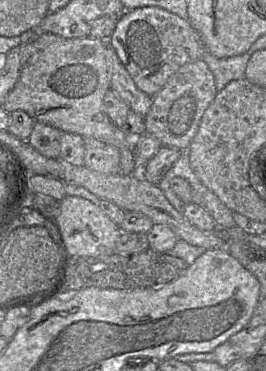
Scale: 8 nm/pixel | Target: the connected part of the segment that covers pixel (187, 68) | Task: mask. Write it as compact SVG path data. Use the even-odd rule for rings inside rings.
M202 59L183 65L168 78L165 85L152 97L152 104L144 116L145 134L156 138L162 146L187 151L199 128L204 112L216 94L214 75Z

